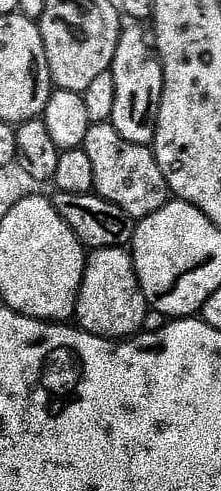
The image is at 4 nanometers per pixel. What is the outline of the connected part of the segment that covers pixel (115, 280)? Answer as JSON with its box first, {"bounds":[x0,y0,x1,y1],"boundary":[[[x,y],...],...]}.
{"bounds":[75,245,150,337],"boundary":[[[124,245],[95,248],[85,258],[82,285],[76,298],[75,318],[79,326],[105,337],[130,337],[145,326],[148,315],[150,304],[138,279],[132,251]]]}

